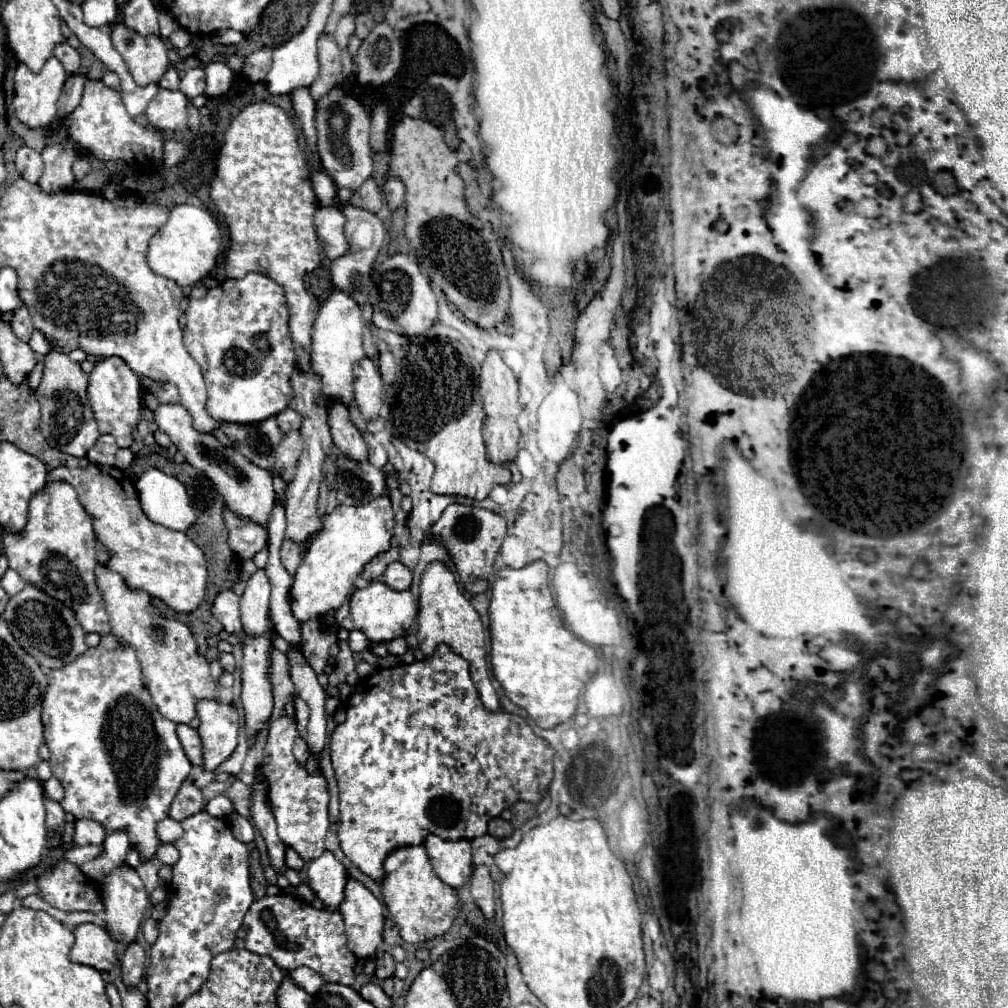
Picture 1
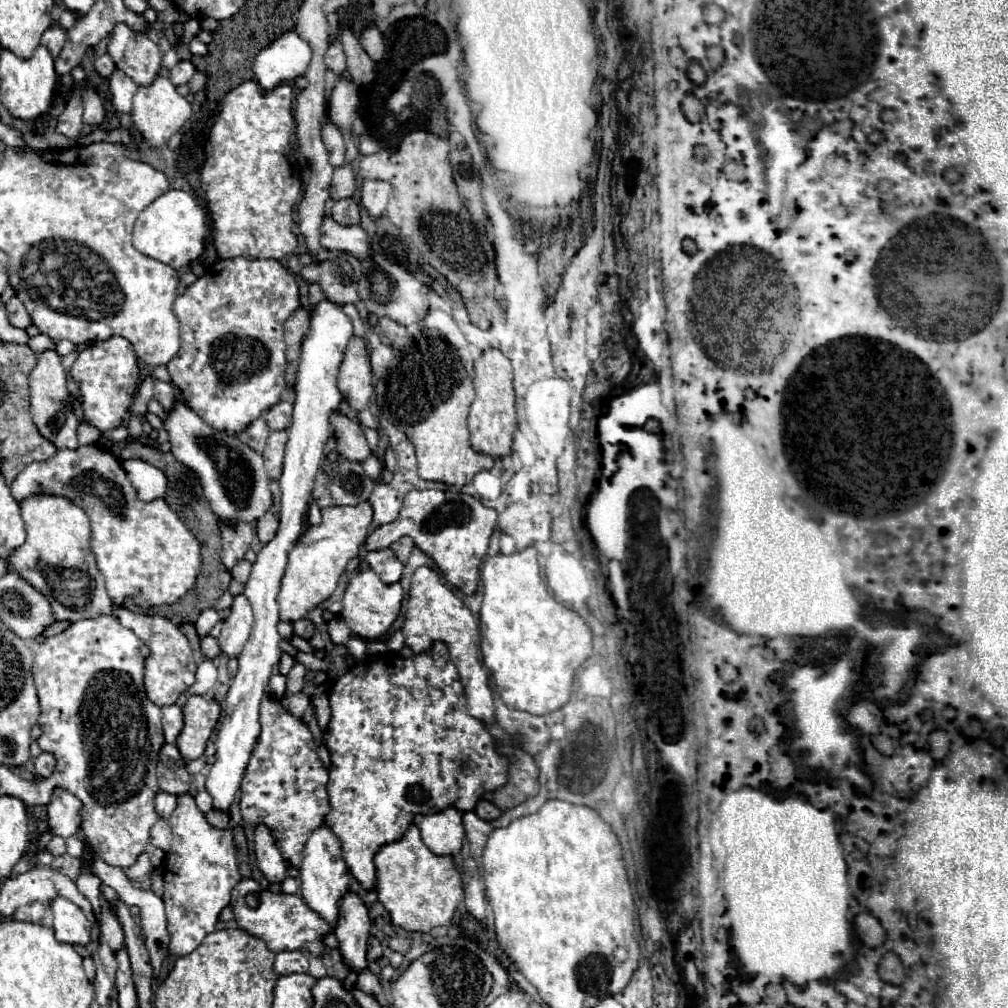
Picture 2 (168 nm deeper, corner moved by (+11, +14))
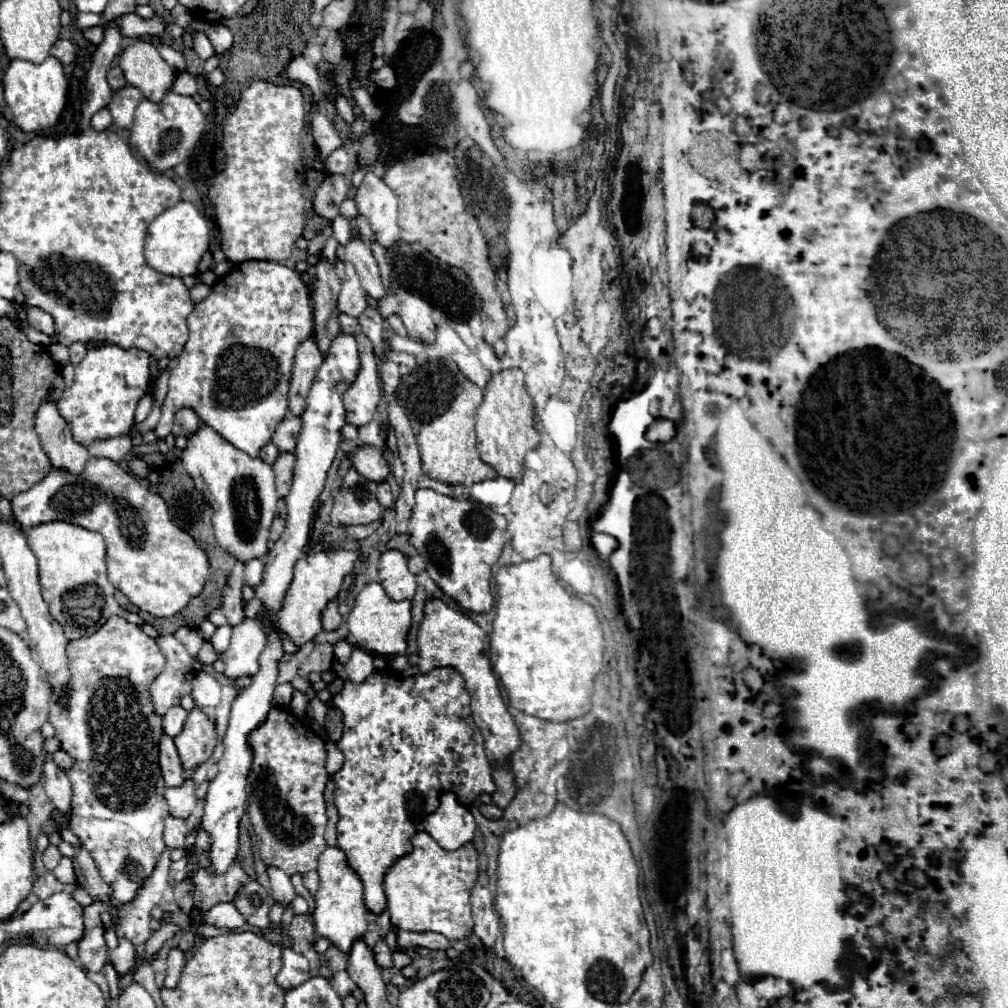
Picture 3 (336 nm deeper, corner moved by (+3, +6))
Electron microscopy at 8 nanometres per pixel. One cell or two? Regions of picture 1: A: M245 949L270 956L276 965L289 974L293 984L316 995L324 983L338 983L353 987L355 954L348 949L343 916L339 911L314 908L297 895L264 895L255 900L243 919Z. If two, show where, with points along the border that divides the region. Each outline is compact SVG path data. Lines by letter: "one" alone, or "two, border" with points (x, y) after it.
A: two, border (288, 973), (299, 965), (307, 965), (324, 982)

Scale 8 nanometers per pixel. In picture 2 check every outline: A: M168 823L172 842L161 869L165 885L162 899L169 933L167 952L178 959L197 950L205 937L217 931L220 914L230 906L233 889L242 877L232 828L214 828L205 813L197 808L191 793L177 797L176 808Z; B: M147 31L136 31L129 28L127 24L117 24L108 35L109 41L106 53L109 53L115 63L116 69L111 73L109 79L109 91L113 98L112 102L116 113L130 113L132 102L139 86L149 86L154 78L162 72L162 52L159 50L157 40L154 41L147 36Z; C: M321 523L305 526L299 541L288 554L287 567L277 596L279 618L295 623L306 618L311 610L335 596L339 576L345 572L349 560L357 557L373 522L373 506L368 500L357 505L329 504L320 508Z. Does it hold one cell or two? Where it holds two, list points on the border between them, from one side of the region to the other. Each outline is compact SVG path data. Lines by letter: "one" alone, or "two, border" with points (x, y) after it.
A: one
B: two, border (116, 69), (124, 71), (139, 85)
C: one

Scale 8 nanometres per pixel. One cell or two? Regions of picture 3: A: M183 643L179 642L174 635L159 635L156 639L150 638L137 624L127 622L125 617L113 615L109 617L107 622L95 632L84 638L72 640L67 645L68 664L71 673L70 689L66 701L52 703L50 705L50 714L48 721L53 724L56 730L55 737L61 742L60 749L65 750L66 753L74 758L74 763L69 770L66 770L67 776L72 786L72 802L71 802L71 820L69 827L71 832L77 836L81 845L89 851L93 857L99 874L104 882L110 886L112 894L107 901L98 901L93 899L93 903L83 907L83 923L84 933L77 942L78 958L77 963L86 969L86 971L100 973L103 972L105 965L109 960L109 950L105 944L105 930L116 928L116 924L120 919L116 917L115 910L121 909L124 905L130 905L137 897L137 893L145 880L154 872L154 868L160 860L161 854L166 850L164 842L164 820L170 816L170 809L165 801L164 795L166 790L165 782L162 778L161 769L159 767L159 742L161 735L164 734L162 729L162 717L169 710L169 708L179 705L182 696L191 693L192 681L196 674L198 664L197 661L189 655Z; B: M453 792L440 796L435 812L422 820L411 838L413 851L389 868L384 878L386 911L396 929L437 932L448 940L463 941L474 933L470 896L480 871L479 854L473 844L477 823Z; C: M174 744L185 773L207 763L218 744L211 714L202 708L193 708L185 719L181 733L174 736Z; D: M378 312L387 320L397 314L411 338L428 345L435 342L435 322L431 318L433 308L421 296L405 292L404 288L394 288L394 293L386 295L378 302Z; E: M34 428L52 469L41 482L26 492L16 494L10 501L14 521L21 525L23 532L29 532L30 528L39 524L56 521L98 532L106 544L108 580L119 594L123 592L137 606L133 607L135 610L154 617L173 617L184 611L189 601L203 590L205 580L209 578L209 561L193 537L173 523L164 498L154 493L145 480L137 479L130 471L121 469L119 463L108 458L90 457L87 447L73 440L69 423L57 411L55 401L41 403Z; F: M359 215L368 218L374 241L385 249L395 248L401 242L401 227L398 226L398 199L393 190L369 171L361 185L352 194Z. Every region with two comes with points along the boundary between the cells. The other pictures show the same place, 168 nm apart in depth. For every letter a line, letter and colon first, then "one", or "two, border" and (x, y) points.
A: two, border (156, 639), (165, 662), (150, 683), (149, 693), (153, 710), (161, 717)
B: two, border (419, 830), (426, 831), (446, 849), (457, 849), (467, 841), (471, 842)
C: one
D: one
E: two, border (90, 457), (79, 474), (71, 474), (65, 469), (52, 469)
F: one

